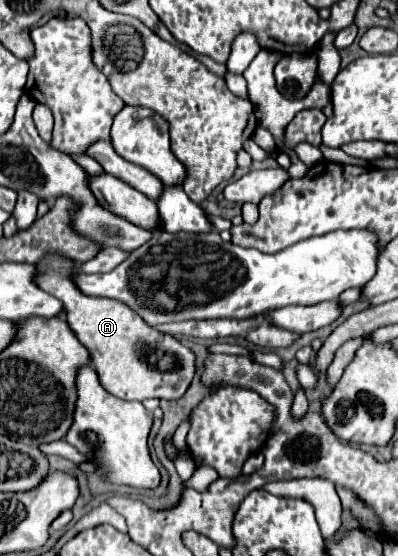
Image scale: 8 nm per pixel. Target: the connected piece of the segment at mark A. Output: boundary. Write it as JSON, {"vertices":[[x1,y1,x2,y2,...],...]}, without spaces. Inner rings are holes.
{"vertices":[[59,254,45,256,39,264,39,286,51,296,59,298,65,306,65,318,79,338,79,342,91,354,91,366,99,372,101,384,117,398,123,400,147,400,147,398,181,398,197,372,195,354,183,346,177,338,161,334,153,326,145,324,131,308,117,300,83,296,75,284,69,280,73,274,73,264,69,258],[153,358,153,362,151,362],[153,364,153,366,151,366]]}

